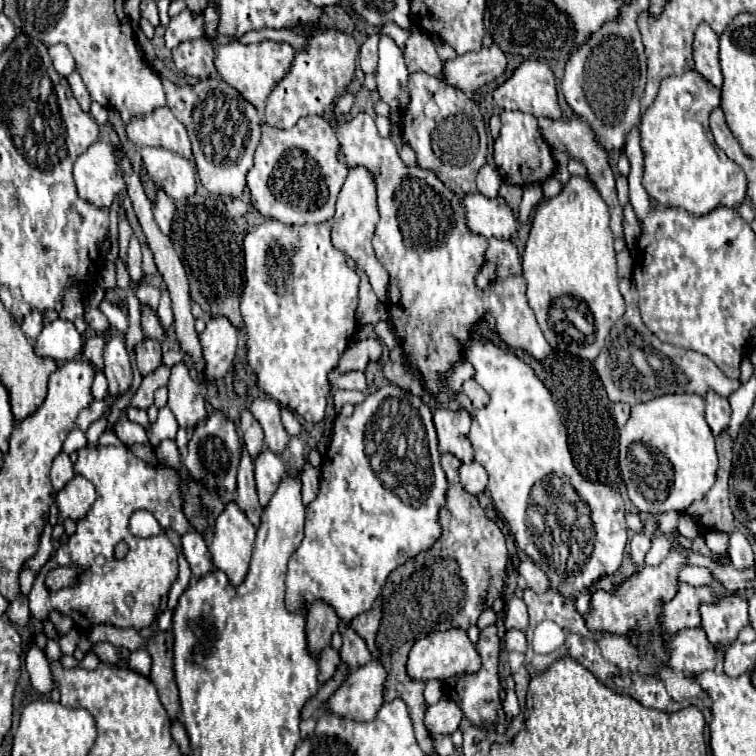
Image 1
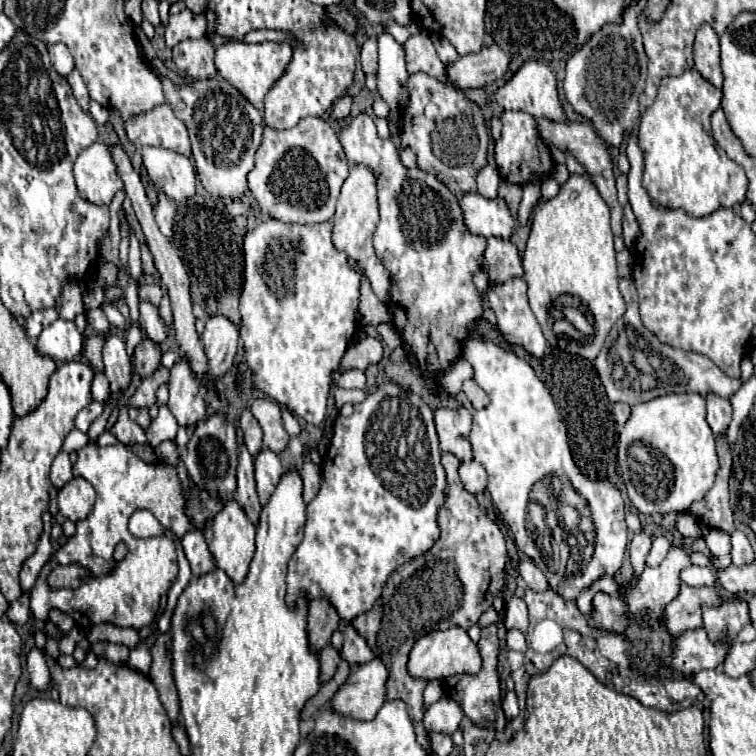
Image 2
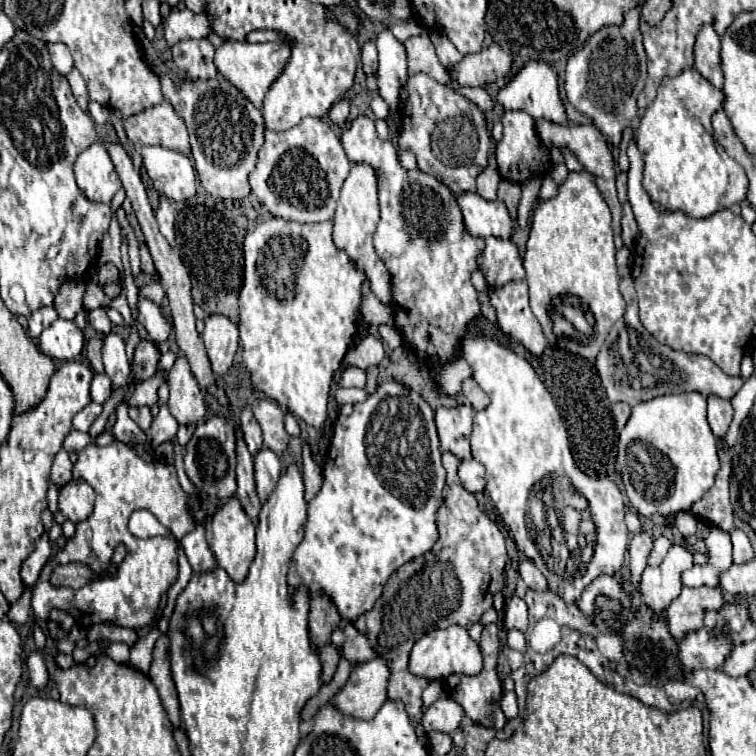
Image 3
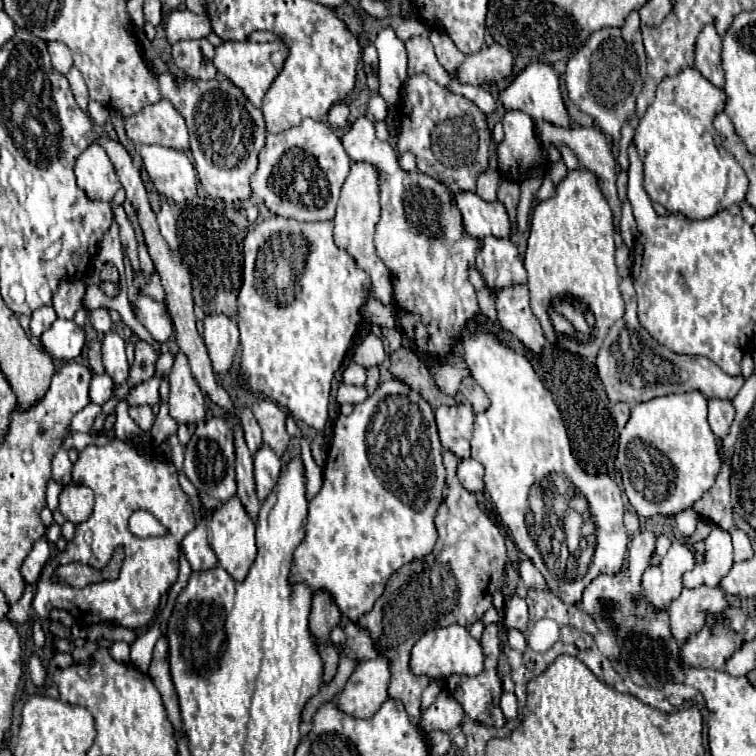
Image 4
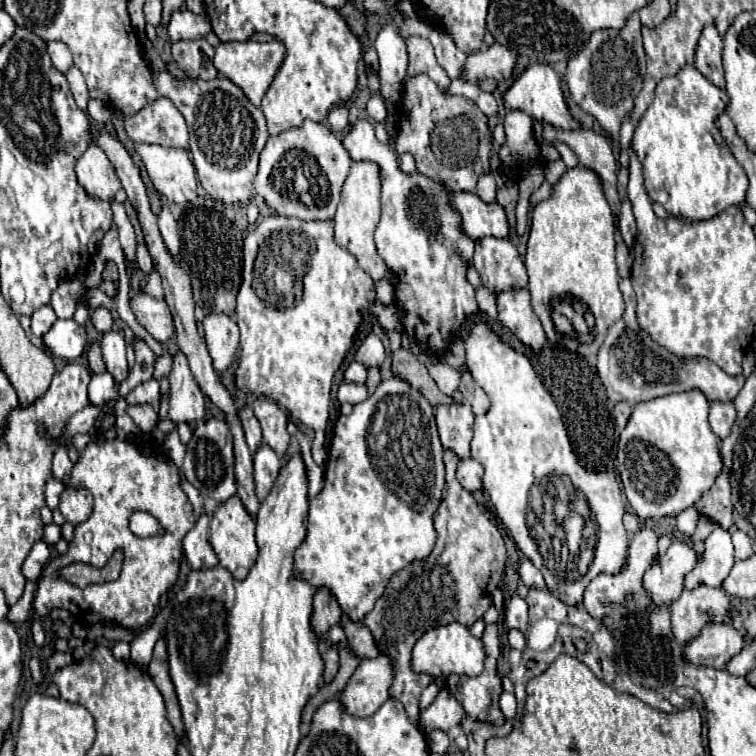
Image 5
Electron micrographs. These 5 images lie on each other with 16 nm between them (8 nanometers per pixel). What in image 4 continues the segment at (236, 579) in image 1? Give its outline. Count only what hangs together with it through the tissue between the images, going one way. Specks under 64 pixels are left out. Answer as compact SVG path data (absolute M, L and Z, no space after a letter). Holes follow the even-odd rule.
M236 496L224 502L212 516L210 522L210 548L218 558L218 566L222 566L234 580L244 580L248 574L252 560L256 558L256 542L254 542L254 522L246 514L244 506Z

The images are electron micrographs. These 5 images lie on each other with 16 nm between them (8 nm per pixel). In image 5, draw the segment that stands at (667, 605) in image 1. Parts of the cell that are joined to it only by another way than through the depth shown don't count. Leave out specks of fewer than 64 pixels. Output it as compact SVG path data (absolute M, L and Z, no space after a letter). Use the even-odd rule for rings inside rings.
M684 588L680 598L670 604L672 634L680 644L684 644L684 640L688 640L688 636L696 636L710 618L714 618L714 622L728 622L728 612L732 608L734 604L722 588Z

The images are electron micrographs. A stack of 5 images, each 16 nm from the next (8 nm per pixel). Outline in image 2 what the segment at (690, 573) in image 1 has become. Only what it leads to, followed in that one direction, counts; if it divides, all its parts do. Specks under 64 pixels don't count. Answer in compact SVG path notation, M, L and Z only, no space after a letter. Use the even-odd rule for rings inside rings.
M690 566L680 572L680 580L688 586L712 586L716 582L714 568L702 568L702 566Z

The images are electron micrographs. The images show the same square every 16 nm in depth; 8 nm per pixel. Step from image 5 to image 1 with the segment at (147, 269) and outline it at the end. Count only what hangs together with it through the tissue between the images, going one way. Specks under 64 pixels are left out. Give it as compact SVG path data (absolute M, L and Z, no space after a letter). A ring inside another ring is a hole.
M142 244L142 268L144 268L144 274L146 274L146 276L152 276L152 274L158 272L158 268L156 268L156 264L154 264L152 250L150 250L146 244Z

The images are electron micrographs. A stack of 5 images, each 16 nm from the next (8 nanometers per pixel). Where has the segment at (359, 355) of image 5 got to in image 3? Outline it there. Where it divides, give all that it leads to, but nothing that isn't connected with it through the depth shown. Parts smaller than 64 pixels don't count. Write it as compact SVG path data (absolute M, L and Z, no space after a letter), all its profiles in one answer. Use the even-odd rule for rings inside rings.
M366 336L364 340L360 340L358 344L350 346L350 350L346 352L344 360L342 360L342 370L356 366L366 370L372 364L380 364L384 360L384 348L380 338L374 336Z

